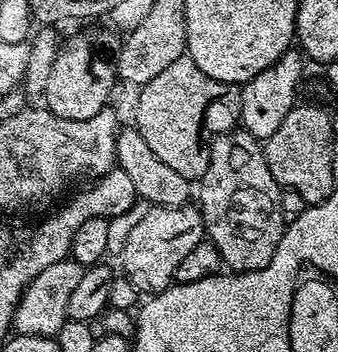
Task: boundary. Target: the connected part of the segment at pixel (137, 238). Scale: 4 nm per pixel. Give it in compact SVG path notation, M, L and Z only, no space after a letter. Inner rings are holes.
M168 206L149 207L132 228L120 253L122 259L123 275L137 278L136 284L139 289L147 290L147 295L155 295L168 288L174 280L176 267L181 259L204 239L202 226L202 214L194 206L183 206L179 209L172 209Z

